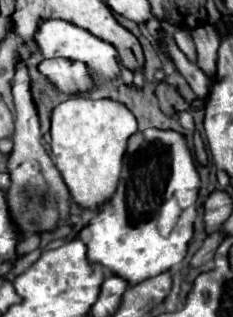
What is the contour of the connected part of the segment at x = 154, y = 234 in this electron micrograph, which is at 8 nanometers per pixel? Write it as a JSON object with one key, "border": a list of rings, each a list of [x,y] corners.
{"border":[[[146,128],[132,134],[124,156],[120,184],[114,196],[104,202],[98,216],[94,216],[88,224],[90,262],[98,262],[110,268],[114,274],[126,278],[130,284],[138,284],[146,278],[172,270],[184,260],[188,242],[192,238],[192,218],[180,220],[172,228],[168,238],[164,238],[156,226],[156,212],[168,198],[168,178],[170,196],[176,196],[178,204],[184,210],[194,208],[200,190],[200,176],[186,138],[180,132],[160,128]]]}

